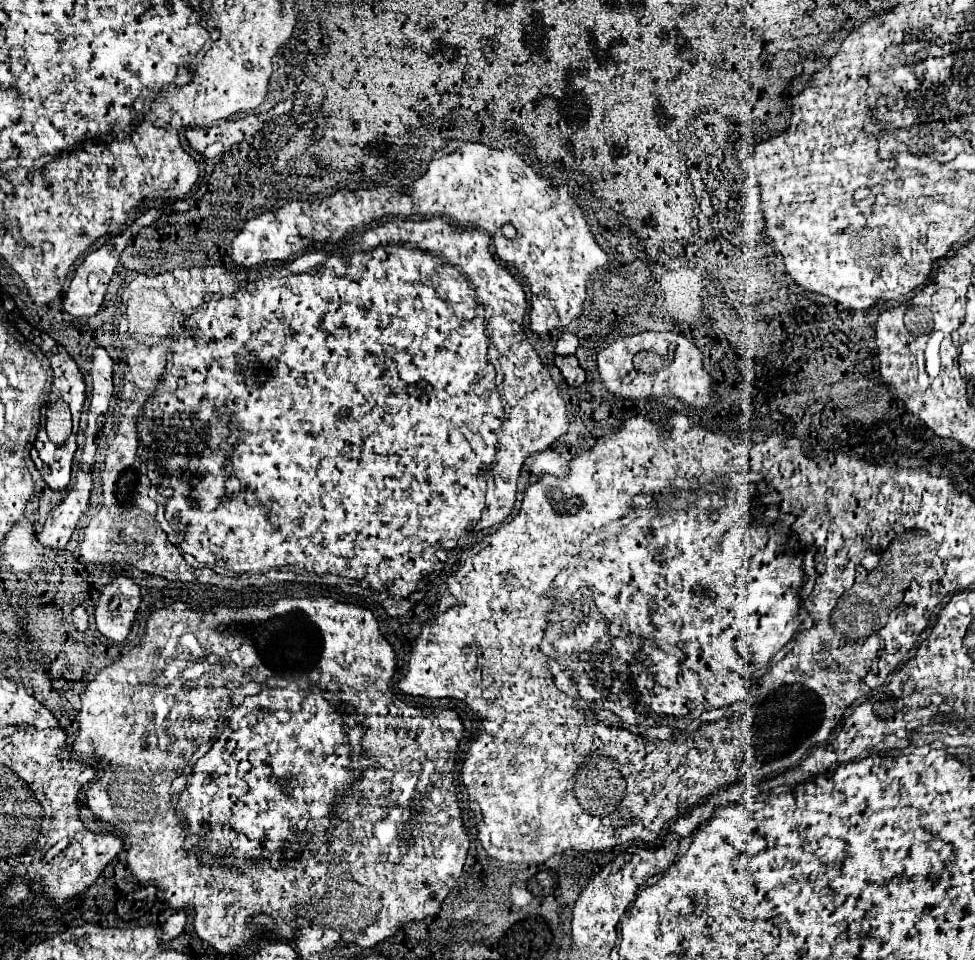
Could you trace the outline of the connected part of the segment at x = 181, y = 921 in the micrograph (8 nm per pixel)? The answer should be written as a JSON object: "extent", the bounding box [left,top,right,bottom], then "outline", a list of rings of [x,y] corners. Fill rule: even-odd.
{"extent":[162,911,186,941],"outline":[[[176,911],[162,927],[162,941],[172,941],[182,933],[186,925],[186,911]]]}

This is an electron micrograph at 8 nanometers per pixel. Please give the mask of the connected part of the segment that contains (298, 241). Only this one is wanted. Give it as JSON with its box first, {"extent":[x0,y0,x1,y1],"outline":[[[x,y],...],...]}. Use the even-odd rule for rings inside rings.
{"extent":[230,143,608,333],"outline":[[[464,143],[458,151],[444,155],[440,159],[434,159],[428,163],[426,173],[418,177],[408,187],[394,187],[394,185],[382,185],[374,189],[358,189],[348,191],[340,189],[334,195],[320,197],[314,201],[290,201],[276,211],[262,213],[250,221],[246,221],[244,229],[236,235],[232,241],[232,253],[230,259],[236,265],[252,267],[266,261],[284,261],[296,253],[304,253],[314,243],[326,243],[326,241],[338,241],[346,233],[354,231],[356,227],[370,225],[372,221],[378,221],[386,215],[440,215],[448,217],[458,225],[470,225],[476,229],[486,231],[492,241],[496,243],[498,257],[512,265],[514,269],[522,271],[522,277],[526,285],[532,291],[532,311],[530,311],[530,329],[534,333],[548,333],[554,329],[566,327],[572,319],[582,315],[582,305],[586,299],[586,283],[588,279],[598,273],[604,265],[608,265],[608,255],[596,245],[590,223],[586,221],[584,211],[576,203],[574,195],[566,185],[554,185],[542,175],[538,175],[526,161],[512,149],[492,149],[484,143]],[[510,223],[516,229],[514,239],[506,239],[502,233],[502,227]]]}

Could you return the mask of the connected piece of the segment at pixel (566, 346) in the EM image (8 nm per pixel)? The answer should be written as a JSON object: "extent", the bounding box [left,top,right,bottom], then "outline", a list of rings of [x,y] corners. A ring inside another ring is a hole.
{"extent":[556,333,578,355],"outline":[[[562,333],[560,339],[556,341],[556,353],[558,355],[574,355],[578,349],[578,339],[574,333]]]}

